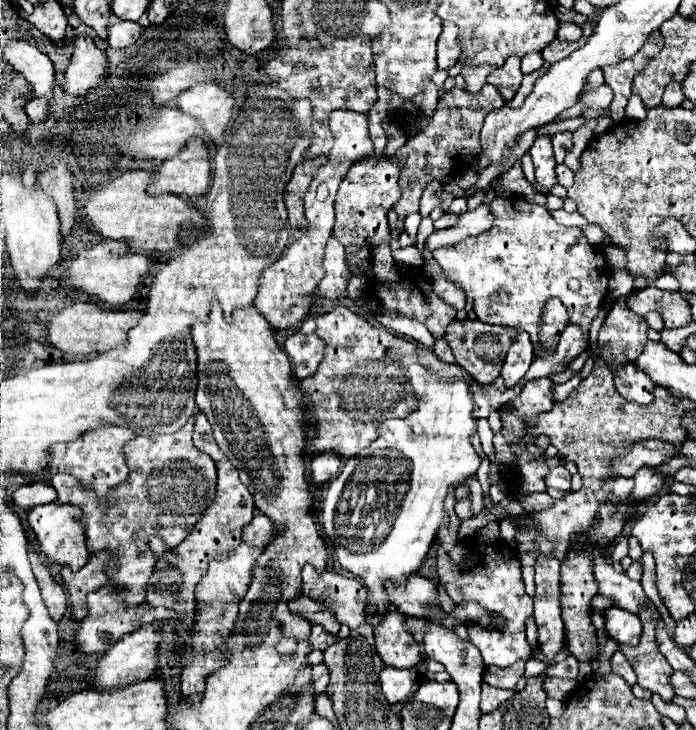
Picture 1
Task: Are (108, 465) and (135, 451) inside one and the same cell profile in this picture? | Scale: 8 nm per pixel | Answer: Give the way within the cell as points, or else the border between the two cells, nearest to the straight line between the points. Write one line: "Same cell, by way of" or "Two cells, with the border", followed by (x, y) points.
Two cells, with the border (103, 499), (112, 488), (128, 479), (129, 468), (126, 463), (124, 448), (129, 441), (137, 438), (137, 435)

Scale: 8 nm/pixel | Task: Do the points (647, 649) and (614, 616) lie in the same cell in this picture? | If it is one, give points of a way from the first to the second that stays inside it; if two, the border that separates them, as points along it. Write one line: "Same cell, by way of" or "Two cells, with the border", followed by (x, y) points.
Two cells, with the border (619, 645), (627, 644), (628, 646), (637, 646), (639, 644), (643, 626), (638, 614)

